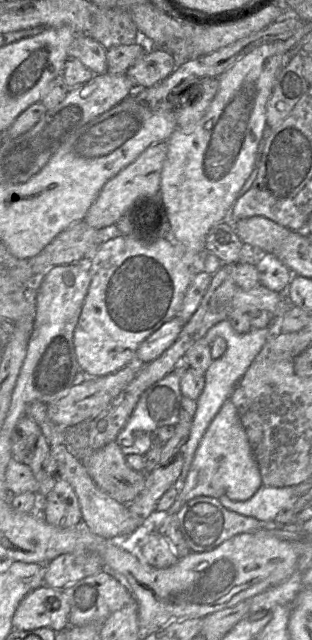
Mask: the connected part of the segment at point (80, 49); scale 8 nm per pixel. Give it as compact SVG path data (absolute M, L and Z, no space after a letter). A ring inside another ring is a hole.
M76 34L68 48L68 57L80 60L94 75L106 72L106 49L88 35Z

